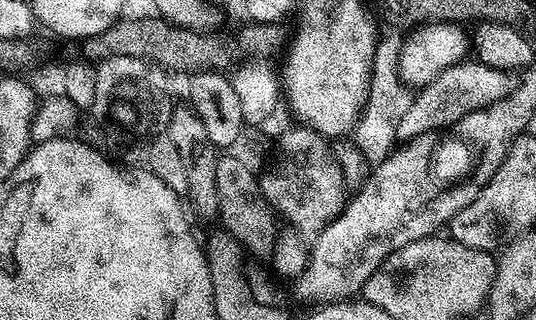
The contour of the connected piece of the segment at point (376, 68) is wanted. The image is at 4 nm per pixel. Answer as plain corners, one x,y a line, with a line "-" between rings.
391,40
380,41
375,49
366,108
360,114
359,122
353,132
353,140
361,148
361,152
364,153
365,158
369,160
372,166
378,166
384,162
394,150
398,141
397,127
401,124
402,117
409,110
412,97
412,91
409,92
399,74
398,46

